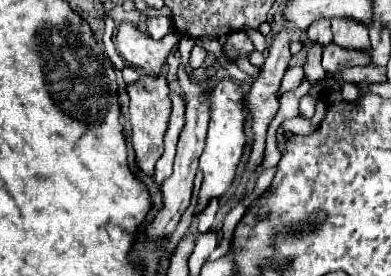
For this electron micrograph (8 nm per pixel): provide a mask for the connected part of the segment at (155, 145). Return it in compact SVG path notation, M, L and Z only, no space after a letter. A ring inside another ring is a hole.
M142 75L136 83L128 85L130 95L130 125L132 125L132 147L136 153L136 165L146 175L154 175L154 165L164 153L164 131L170 117L170 89L164 77L146 77Z

